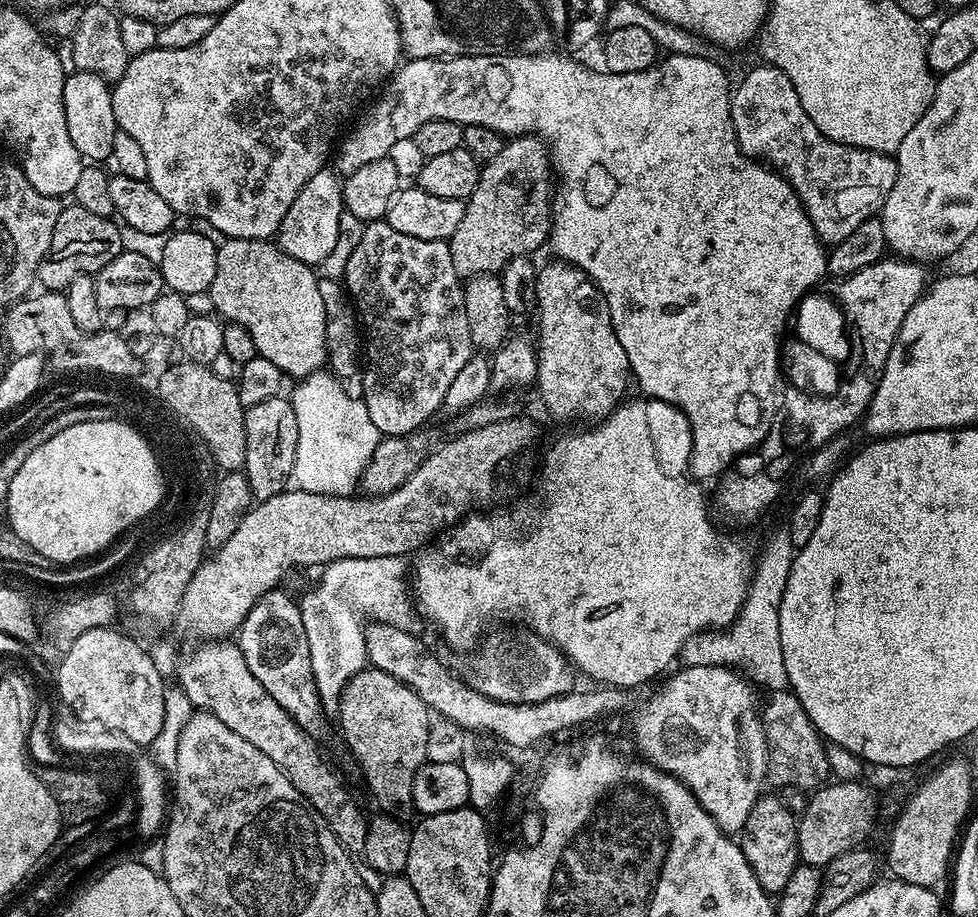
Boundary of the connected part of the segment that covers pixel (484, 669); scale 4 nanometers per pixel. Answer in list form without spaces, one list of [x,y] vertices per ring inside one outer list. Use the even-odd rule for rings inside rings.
[[[531,630],[492,632],[487,636],[488,633],[479,645],[481,648],[471,653],[473,656],[465,662],[462,671],[464,683],[478,690],[478,694],[507,704],[533,704],[571,692],[577,683],[572,661],[543,636]]]

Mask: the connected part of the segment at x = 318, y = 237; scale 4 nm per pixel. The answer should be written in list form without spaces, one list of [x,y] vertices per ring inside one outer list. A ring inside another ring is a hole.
[[[331,167],[320,169],[302,190],[298,190],[298,198],[286,210],[286,218],[282,218],[282,226],[276,233],[275,243],[290,258],[298,258],[298,262],[313,266],[323,265],[324,260],[334,250],[334,242],[340,237],[340,219],[346,211],[344,207],[344,186],[341,177]]]

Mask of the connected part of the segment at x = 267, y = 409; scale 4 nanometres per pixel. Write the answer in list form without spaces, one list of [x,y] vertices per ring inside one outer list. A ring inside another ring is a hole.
[[[283,395],[266,398],[244,414],[246,426],[246,462],[243,471],[250,482],[250,490],[257,501],[274,498],[285,491],[294,470],[294,458],[298,454],[298,418],[294,418],[291,399]]]

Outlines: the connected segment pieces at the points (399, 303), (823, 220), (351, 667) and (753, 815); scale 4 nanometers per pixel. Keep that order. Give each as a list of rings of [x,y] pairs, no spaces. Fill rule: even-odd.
[[[384,219],[365,223],[362,238],[358,238],[358,246],[354,246],[354,252],[350,254],[346,266],[342,269],[342,283],[355,307],[359,323],[366,333],[368,360],[366,356],[362,364],[364,373],[364,395],[362,399],[370,414],[370,422],[374,422],[374,426],[379,430],[381,437],[407,436],[421,429],[436,411],[438,413],[441,411],[446,398],[446,390],[450,390],[450,382],[454,382],[458,370],[462,370],[462,366],[466,366],[466,362],[474,354],[472,339],[470,338],[470,326],[466,322],[462,278],[454,270],[454,262],[450,258],[450,246],[447,240],[410,238],[410,234],[402,234],[400,231],[394,230],[394,226],[387,224]]]
[[[757,64],[757,68],[750,69],[731,93],[730,114],[732,125],[736,128],[736,141],[740,143],[740,149],[745,156],[770,162],[771,167],[775,168],[786,182],[790,182],[800,203],[804,205],[816,235],[825,245],[838,244],[849,237],[858,226],[862,226],[862,222],[873,219],[884,207],[890,190],[894,190],[895,159],[883,152],[868,152],[865,148],[846,146],[842,142],[826,138],[826,134],[822,134],[822,130],[818,130],[818,126],[810,122],[810,114],[802,110],[798,90],[794,90],[790,78],[786,78],[780,68],[771,64]]]
[[[405,555],[344,557],[332,560],[321,572],[317,584],[304,597],[299,597],[298,603],[302,626],[306,626],[306,642],[310,642],[310,666],[314,666],[321,705],[325,709],[336,710],[339,709],[340,695],[346,682],[350,682],[350,678],[368,664],[364,641],[366,624],[360,621],[360,615],[364,608],[378,611],[380,600],[404,600],[407,596],[409,599],[410,562]]]
[[[761,795],[754,810],[750,812],[739,845],[765,892],[779,894],[790,882],[790,876],[794,874],[800,860],[800,851],[796,845],[798,816],[784,805],[779,795],[768,795]]]

